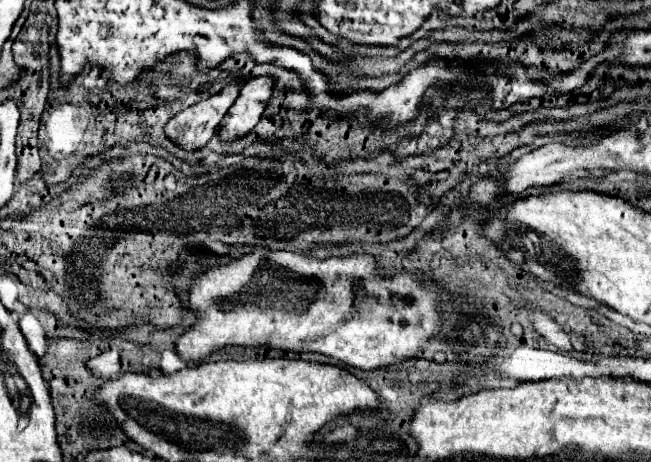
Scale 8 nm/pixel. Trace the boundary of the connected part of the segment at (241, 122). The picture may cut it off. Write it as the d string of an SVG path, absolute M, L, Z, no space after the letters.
M252 76L242 84L240 96L230 106L228 114L220 124L220 134L224 140L244 136L258 124L274 92L274 84L274 76Z

